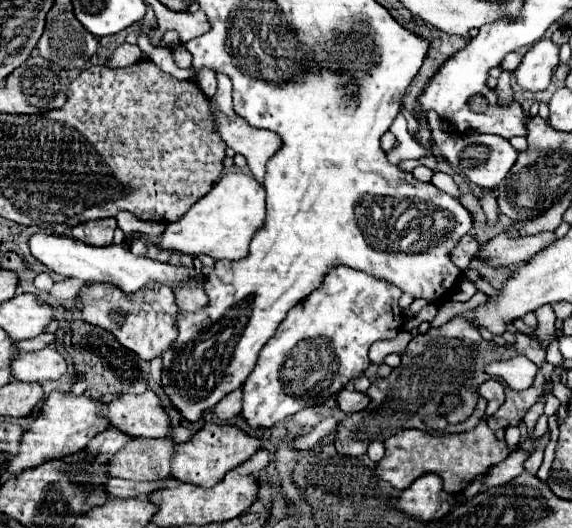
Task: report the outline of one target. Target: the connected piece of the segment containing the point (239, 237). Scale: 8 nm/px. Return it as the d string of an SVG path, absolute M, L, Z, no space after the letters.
M225 174L209 194L205 194L177 224L167 224L161 236L163 250L183 254L207 254L211 258L243 260L249 252L249 242L265 224L265 190L253 176Z

